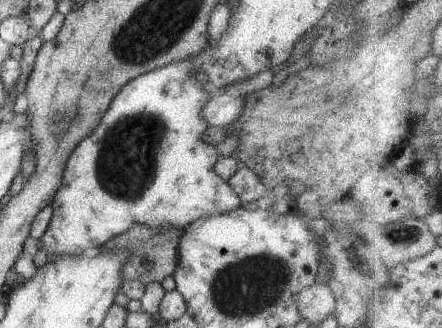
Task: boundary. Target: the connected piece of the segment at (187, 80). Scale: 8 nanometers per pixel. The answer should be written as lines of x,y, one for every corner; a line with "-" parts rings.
190,60
171,61
169,64
160,66
127,81
116,92
116,95
111,99
110,105
107,107
106,113
101,117
100,123
94,128
94,131
91,131
86,137
82,138
82,141
76,145
67,159
61,186
50,203
53,207
50,223
39,239
40,246
43,246
43,250
47,255
72,254
80,256
84,253
93,253
105,243
105,240
109,240
114,235
124,233
137,224
149,225
151,228
172,224
176,225
176,227
184,228
197,219
221,214
222,212
227,212
241,206
241,199
234,193
230,184
223,177
220,177
214,169
215,163
221,156
216,150
216,146
206,144
202,140
202,133
210,126
202,117
202,108
214,94
203,88
199,79
193,74
192,67
193,63

